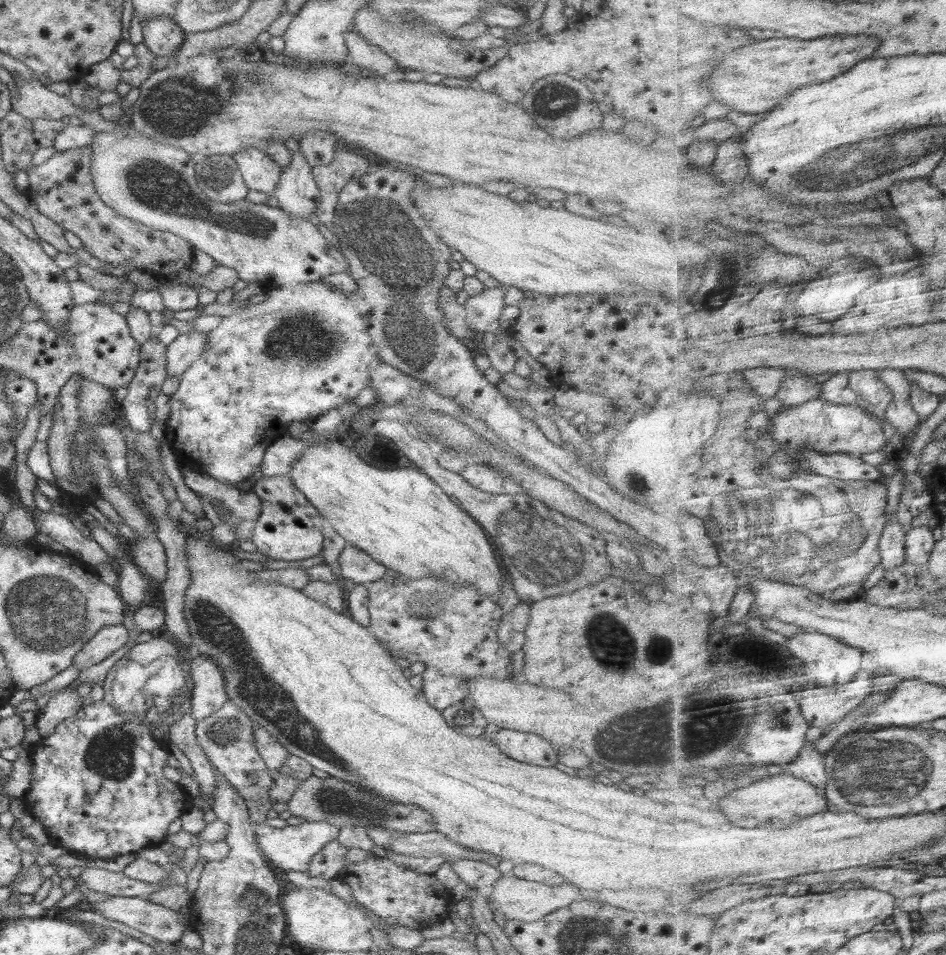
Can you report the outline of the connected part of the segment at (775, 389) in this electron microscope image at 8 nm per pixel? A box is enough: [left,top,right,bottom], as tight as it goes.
[743,367,790,400]

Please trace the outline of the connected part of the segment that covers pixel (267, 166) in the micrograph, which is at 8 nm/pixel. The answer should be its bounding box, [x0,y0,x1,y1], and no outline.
[233,147,282,195]

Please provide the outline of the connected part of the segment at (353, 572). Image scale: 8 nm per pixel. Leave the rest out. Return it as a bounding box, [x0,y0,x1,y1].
[338,543,388,585]

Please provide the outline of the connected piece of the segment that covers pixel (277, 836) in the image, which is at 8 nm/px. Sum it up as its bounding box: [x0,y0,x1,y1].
[255,821,341,873]

